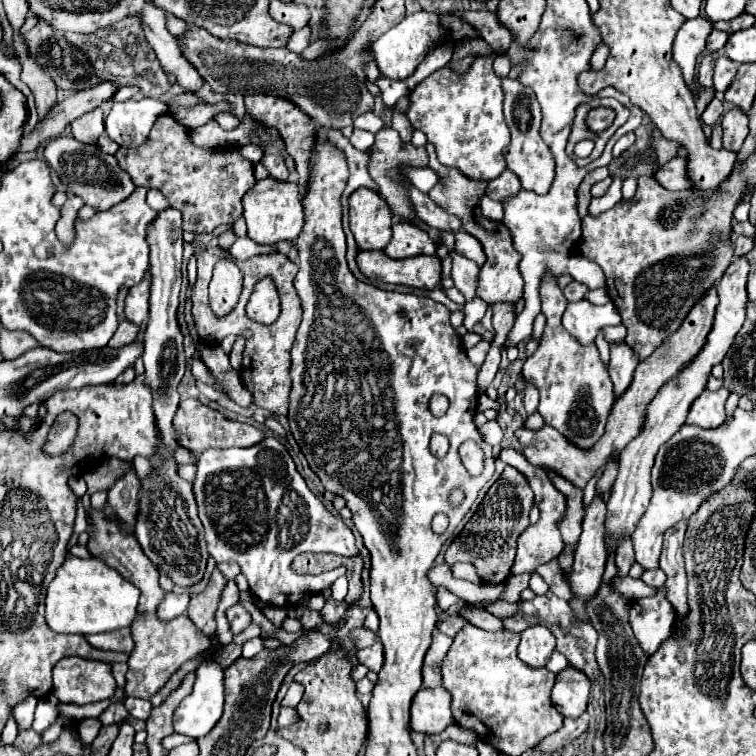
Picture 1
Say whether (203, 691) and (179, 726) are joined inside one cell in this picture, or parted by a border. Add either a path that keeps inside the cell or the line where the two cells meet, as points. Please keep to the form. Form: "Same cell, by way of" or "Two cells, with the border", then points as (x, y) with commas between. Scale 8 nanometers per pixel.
Same cell, by way of (192, 711)

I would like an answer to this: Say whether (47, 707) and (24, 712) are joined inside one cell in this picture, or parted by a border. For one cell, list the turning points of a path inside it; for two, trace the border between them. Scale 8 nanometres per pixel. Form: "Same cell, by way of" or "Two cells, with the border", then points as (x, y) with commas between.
Two cells, with the border (31, 728), (34, 721), (36, 706), (39, 701), (38, 699)

